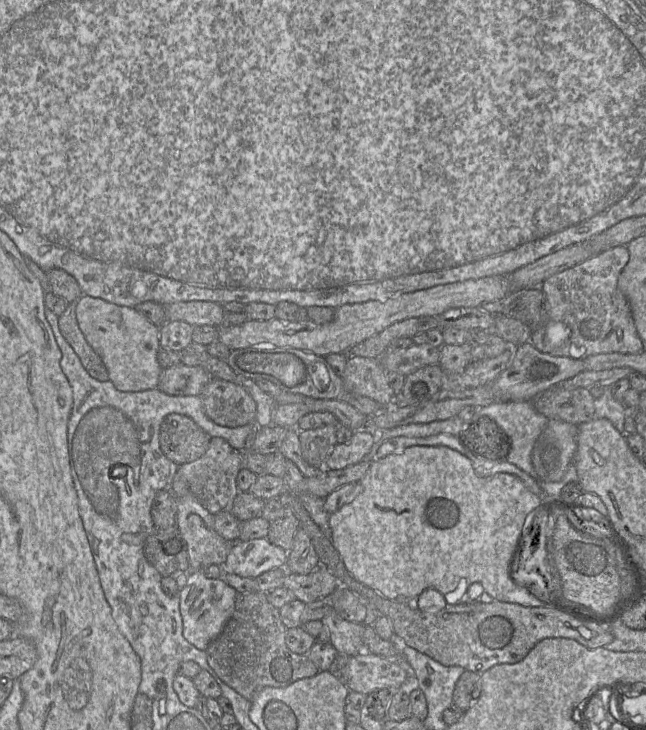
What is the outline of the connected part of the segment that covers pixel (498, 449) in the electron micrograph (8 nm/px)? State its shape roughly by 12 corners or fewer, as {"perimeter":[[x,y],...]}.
{"perimeter":[[488,416],[457,437],[472,453],[506,461],[508,435]]}

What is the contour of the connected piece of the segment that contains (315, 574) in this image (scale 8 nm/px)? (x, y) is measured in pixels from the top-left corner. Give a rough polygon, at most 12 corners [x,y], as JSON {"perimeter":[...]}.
{"perimeter":[[319,566],[287,575],[283,586],[307,604],[331,594],[338,580]]}

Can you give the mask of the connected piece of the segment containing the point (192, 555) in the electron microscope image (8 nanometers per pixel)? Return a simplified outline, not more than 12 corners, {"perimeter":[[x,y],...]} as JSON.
{"perimeter":[[192,495],[176,499],[189,569],[223,565],[232,543]]}

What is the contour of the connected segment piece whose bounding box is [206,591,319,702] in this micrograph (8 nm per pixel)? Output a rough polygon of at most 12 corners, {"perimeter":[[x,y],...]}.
{"perimeter":[[264,591],[237,592],[206,649],[208,664],[250,702],[319,670],[286,645]]}

